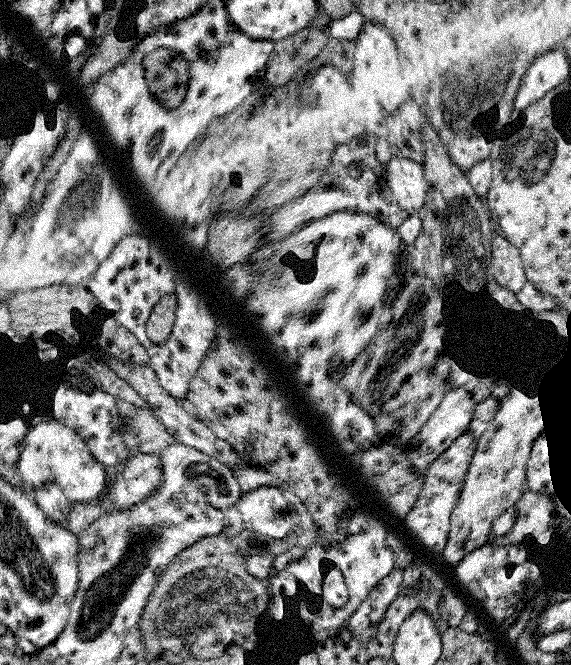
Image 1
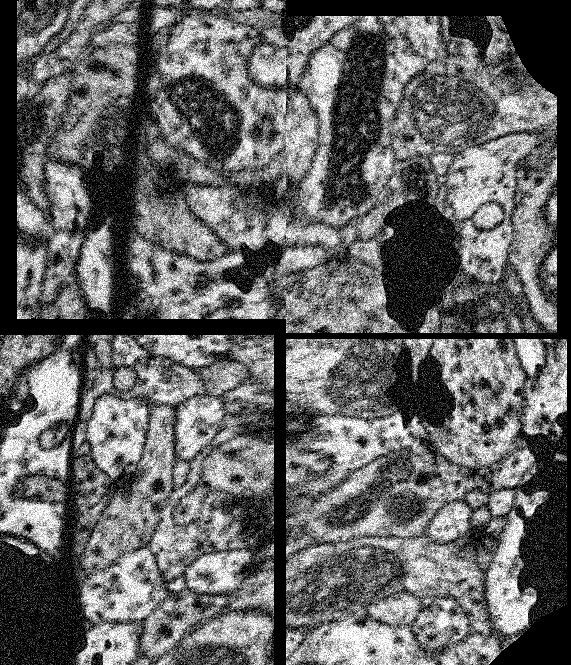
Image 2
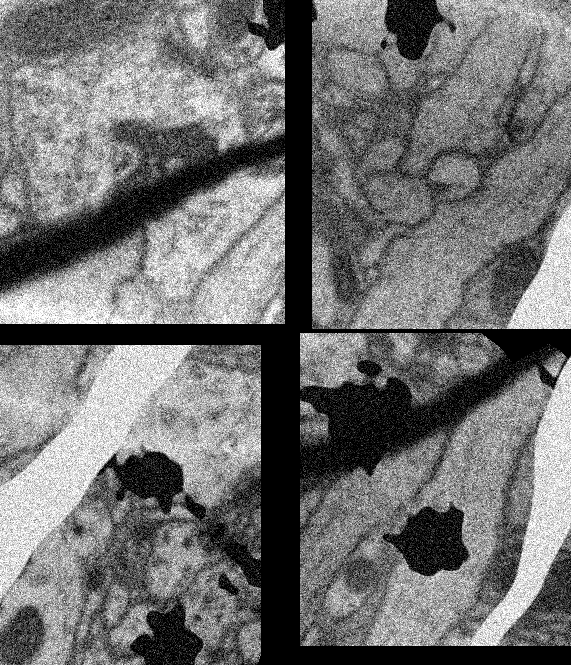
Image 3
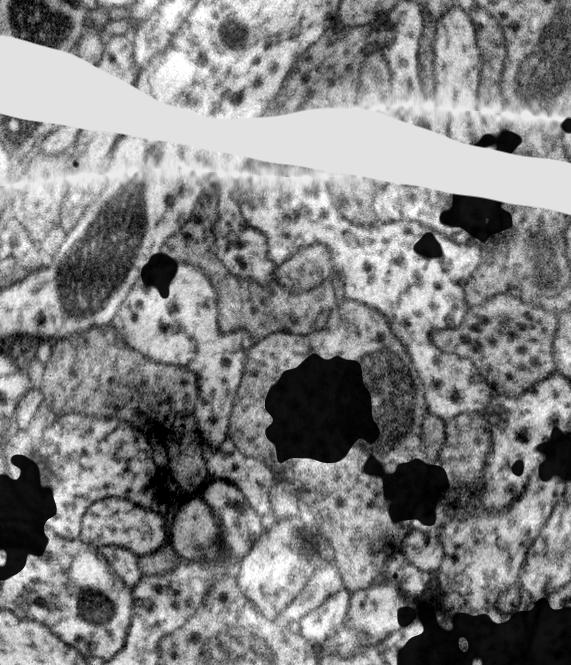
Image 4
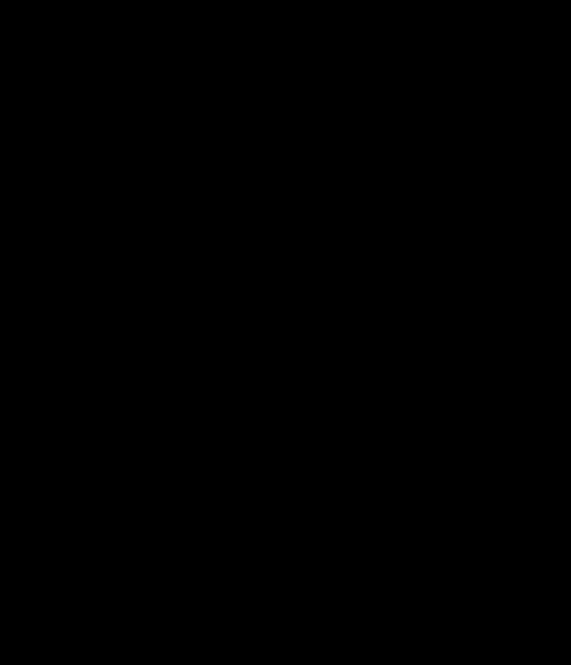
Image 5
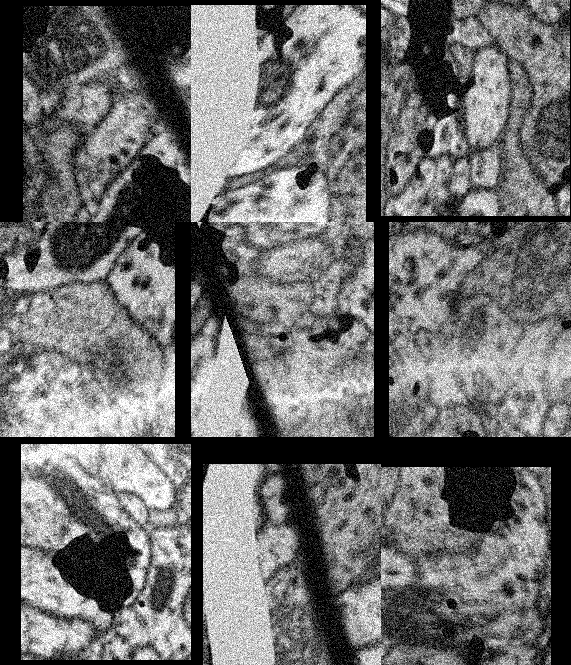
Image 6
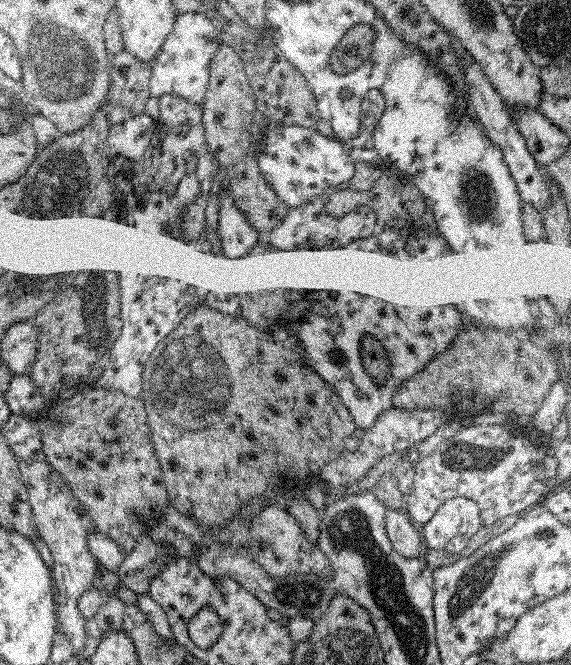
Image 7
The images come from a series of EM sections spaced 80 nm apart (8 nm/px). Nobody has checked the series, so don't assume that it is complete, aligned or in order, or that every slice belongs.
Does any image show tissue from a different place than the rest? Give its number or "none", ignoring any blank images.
3

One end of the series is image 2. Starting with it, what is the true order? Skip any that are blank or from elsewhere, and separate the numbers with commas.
2, 7, 1, 6, 4

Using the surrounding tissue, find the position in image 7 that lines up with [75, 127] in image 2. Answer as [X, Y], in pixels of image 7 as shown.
[570, 328]

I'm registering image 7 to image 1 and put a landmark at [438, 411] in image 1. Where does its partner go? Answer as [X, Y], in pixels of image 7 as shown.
[32, 381]

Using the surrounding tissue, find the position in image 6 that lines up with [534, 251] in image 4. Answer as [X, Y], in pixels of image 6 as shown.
[533, 254]

